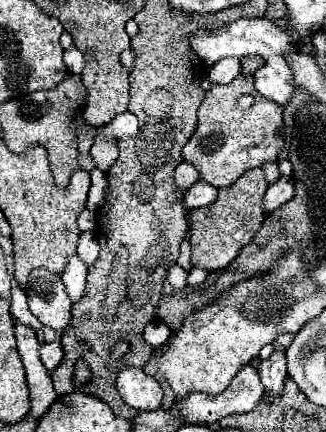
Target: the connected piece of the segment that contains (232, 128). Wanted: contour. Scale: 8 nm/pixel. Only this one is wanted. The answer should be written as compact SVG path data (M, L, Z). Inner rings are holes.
M238 75L228 85L212 85L198 111L198 127L182 149L182 157L192 163L204 181L214 187L232 185L248 169L260 167L266 161L276 161L284 147L278 131L282 127L282 107L254 89L254 79ZM252 95L253 103L243 96Z

